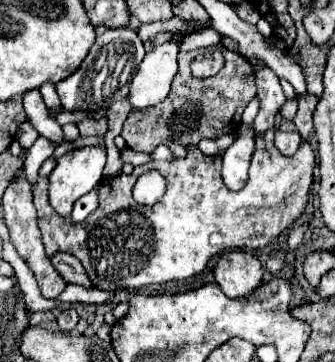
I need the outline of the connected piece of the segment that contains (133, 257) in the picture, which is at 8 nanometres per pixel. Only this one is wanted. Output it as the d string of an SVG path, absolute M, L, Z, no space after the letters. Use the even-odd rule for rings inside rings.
M306 140L300 144L300 148L298 148L292 156L284 156L284 154L280 154L276 148L270 148L270 150L256 150L256 152L252 154L250 180L248 180L248 184L246 184L240 192L230 192L230 190L224 186L224 182L222 182L220 158L208 158L208 156L204 156L196 146L190 146L186 158L176 158L174 162L150 162L150 164L146 164L146 166L136 166L134 172L132 172L130 176L126 176L126 174L116 174L116 176L112 176L112 178L102 180L102 182L98 184L98 208L96 208L92 214L88 214L88 218L86 218L84 222L76 222L76 224L72 222L70 216L60 216L60 214L56 214L56 212L52 210L52 206L50 206L50 202L48 202L48 178L46 178L46 176L38 176L38 180L36 180L34 188L32 188L32 190L34 190L32 194L34 194L34 206L36 206L36 210L38 210L38 228L40 228L40 232L42 232L42 242L44 242L44 248L46 248L48 258L50 258L52 254L56 254L56 252L68 252L68 254L76 256L76 258L82 262L82 266L86 268L86 272L88 272L88 276L90 276L90 280L94 282L96 288L102 288L102 290L122 290L122 288L140 288L140 286L144 286L144 284L164 284L164 282L172 282L172 280L188 280L188 278L200 274L200 272L208 266L210 258L216 256L216 254L222 252L222 250L242 250L242 248L252 248L252 250L256 250L256 248L264 248L266 244L274 242L276 236L282 234L282 232L304 212L304 208L306 208L306 204L308 204L308 192L310 192L310 186L312 186L312 172L314 172L314 166L316 166L316 154L314 154L310 142L306 142ZM148 170L158 170L158 172L166 178L168 188L166 188L164 196L162 196L156 204L152 204L152 206L142 206L142 204L138 204L138 202L132 198L132 188L134 188L136 180L138 180L144 172L148 172Z

